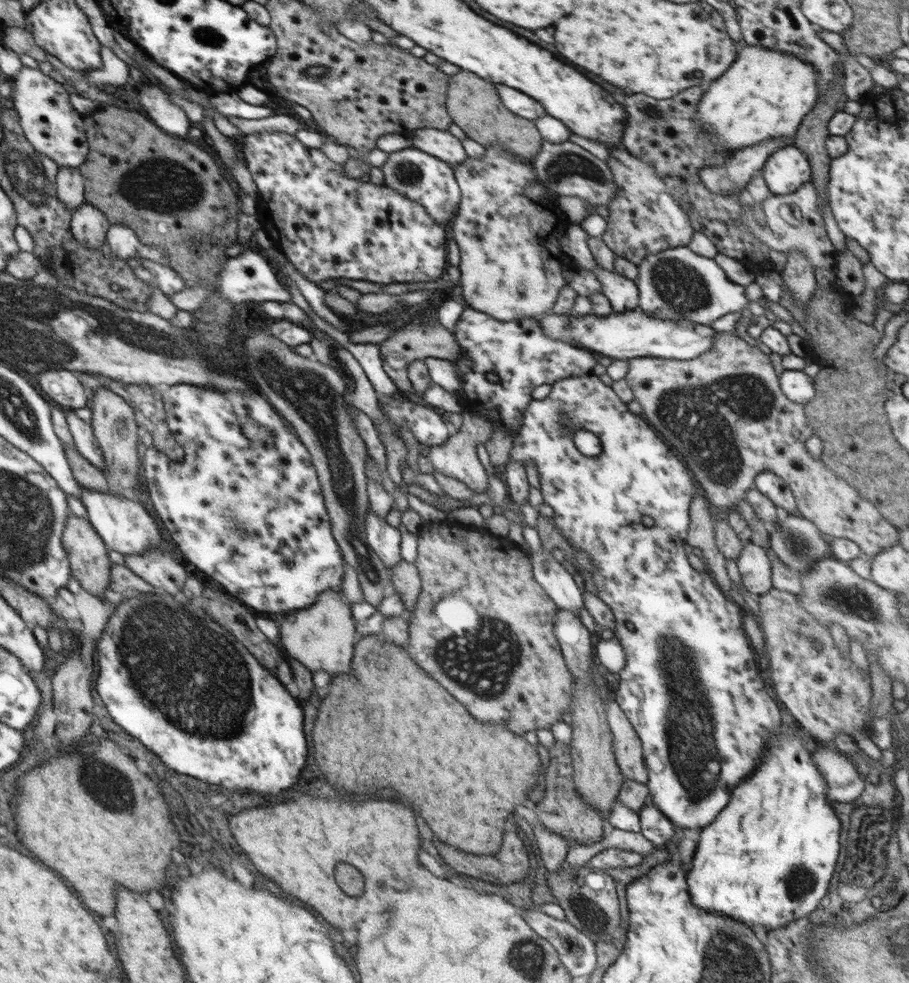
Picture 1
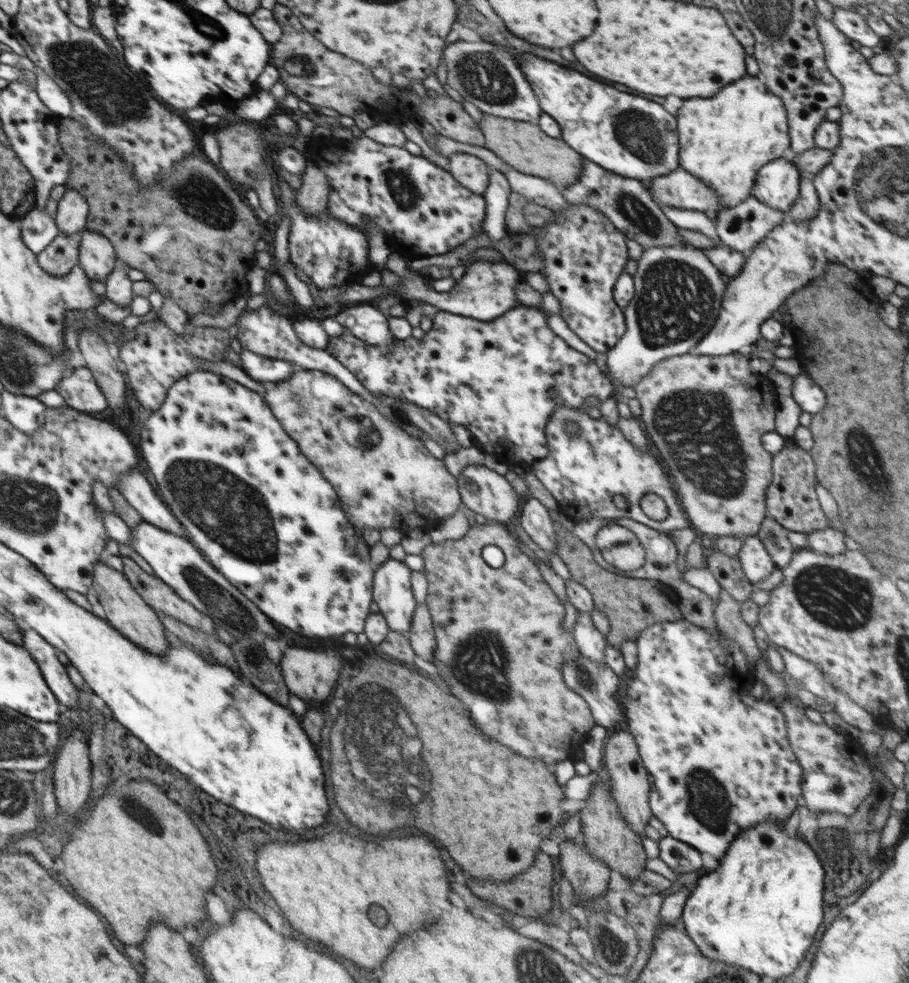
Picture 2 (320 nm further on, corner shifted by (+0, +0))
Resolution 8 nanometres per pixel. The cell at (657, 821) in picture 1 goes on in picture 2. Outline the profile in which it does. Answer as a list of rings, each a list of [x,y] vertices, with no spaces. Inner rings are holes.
[[[668,835],[658,840],[659,859],[663,860],[677,874],[690,873],[703,868],[700,851]]]

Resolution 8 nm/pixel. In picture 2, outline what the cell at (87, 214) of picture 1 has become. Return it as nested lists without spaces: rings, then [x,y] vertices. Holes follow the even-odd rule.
[[[84,229],[80,235],[78,248],[78,264],[96,282],[105,282],[108,275],[118,265],[113,244],[106,237],[93,230]]]

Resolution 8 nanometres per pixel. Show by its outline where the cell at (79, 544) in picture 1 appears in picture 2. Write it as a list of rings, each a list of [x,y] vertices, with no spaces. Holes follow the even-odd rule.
[[[97,562],[93,570],[93,586],[97,599],[105,610],[106,620],[130,642],[140,648],[162,656],[167,652],[168,643],[165,626],[155,610],[132,588],[130,581],[108,564]]]

